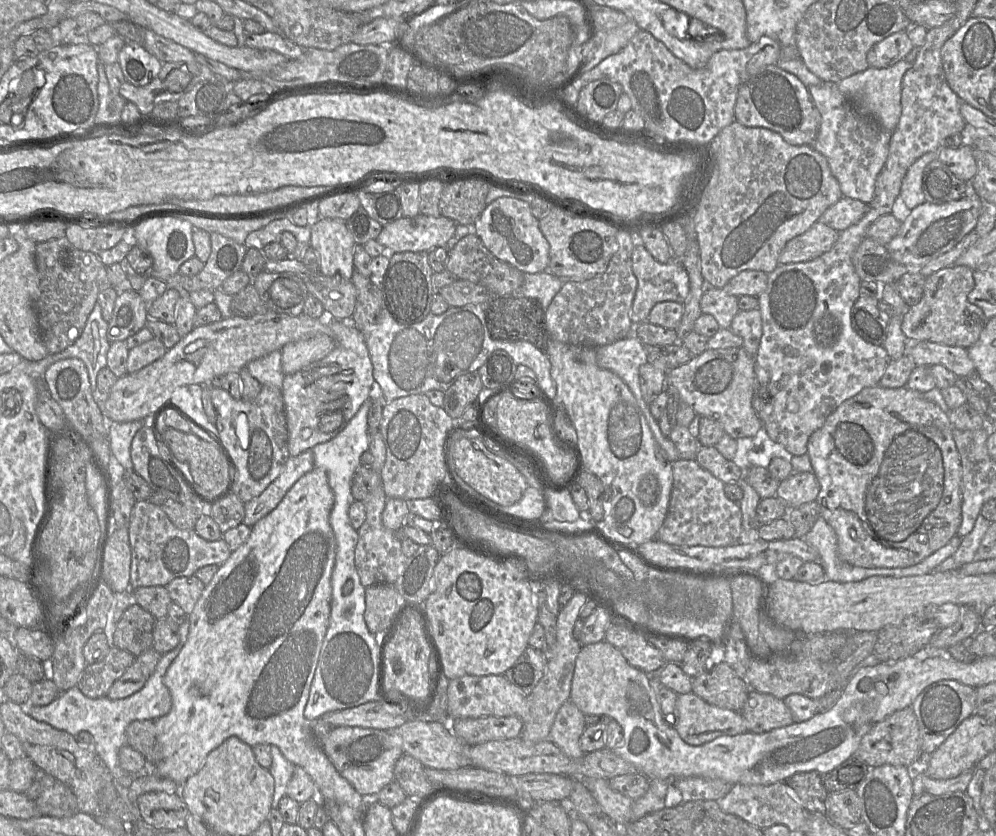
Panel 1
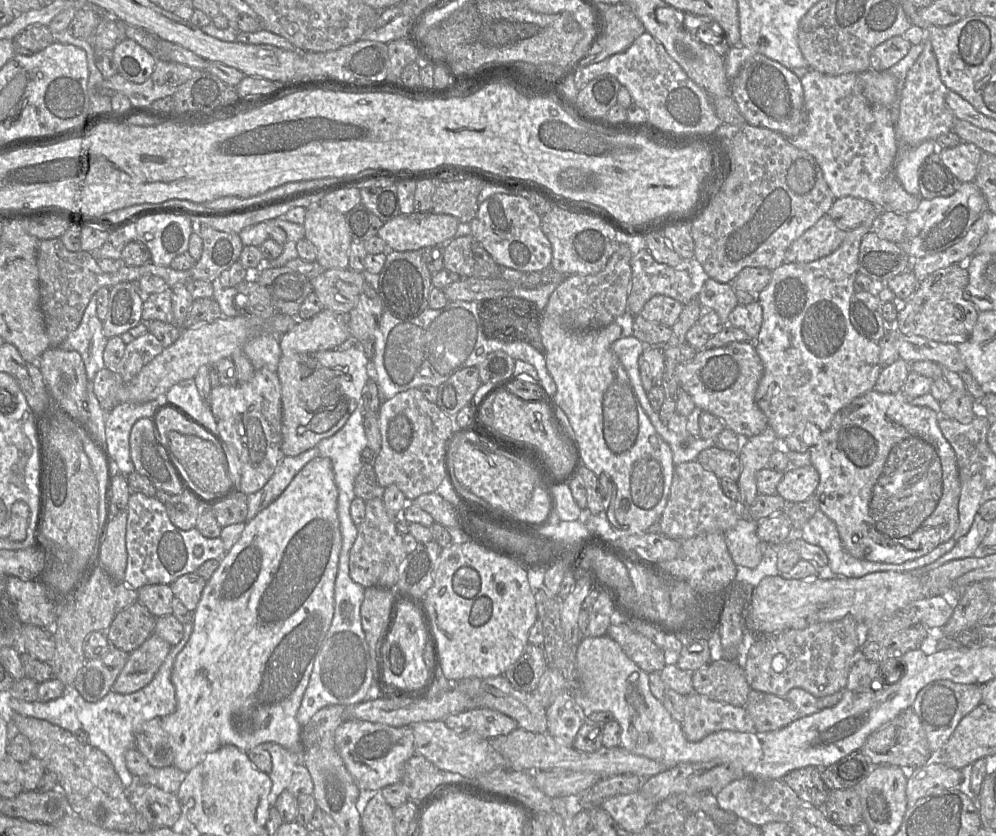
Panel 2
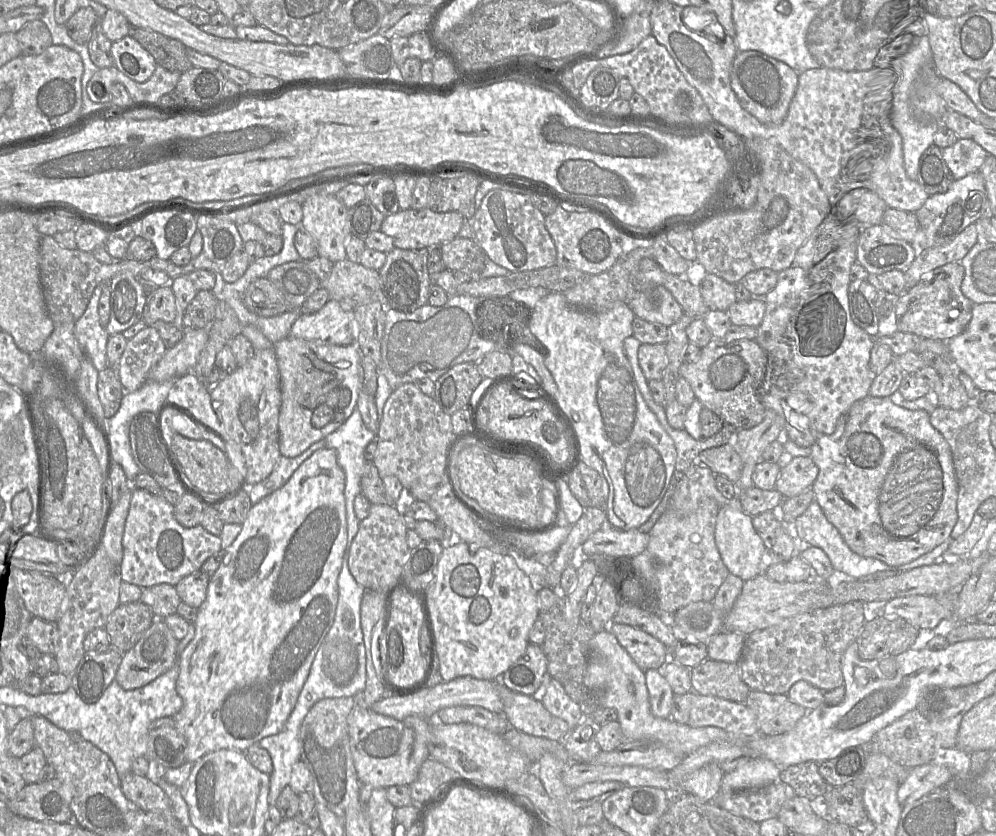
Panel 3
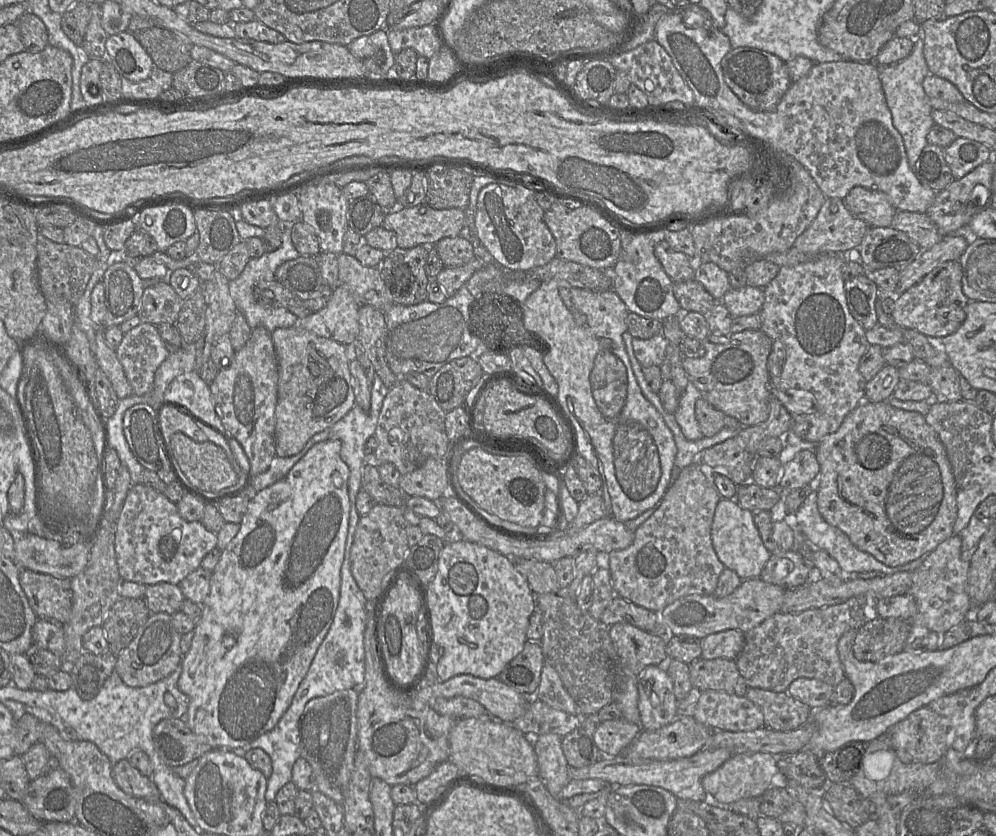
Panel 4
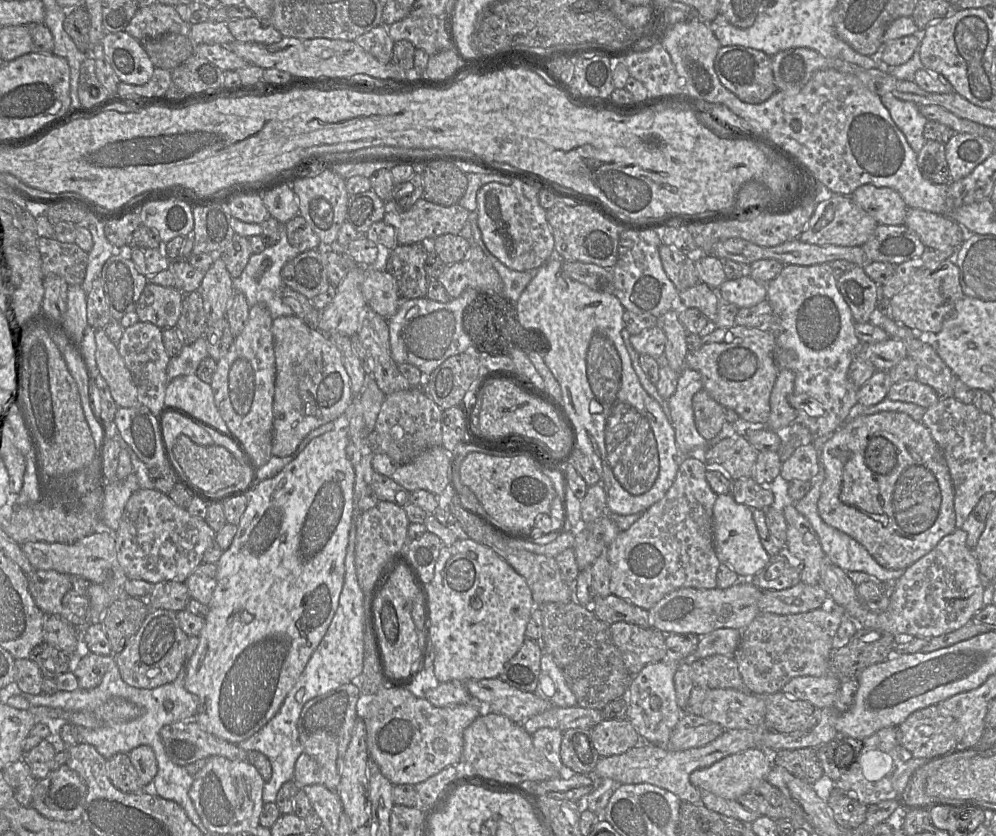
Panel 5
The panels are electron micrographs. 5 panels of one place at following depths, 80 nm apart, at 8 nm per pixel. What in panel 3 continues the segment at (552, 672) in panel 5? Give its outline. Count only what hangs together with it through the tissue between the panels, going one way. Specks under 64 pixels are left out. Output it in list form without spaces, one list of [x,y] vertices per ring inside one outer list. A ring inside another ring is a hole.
[[[546,673],[543,682],[532,696],[541,701],[544,707],[554,716],[563,719],[570,727],[576,728],[584,718],[579,705],[564,690],[564,687]]]

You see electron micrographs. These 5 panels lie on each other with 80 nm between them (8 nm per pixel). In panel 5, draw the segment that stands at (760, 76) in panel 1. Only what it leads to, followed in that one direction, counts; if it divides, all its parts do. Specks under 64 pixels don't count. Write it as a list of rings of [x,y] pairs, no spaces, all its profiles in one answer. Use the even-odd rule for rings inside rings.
[[[741,45],[721,46],[714,60],[714,69],[723,86],[739,99],[750,104],[760,104],[777,92],[771,57],[760,50]]]

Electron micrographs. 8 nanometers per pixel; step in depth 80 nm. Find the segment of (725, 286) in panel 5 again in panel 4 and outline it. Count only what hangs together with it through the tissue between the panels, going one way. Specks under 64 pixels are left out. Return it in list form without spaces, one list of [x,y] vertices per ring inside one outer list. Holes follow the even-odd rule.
[[[750,285],[731,288],[723,296],[722,302],[733,318],[756,314],[763,305],[764,291],[763,288]]]

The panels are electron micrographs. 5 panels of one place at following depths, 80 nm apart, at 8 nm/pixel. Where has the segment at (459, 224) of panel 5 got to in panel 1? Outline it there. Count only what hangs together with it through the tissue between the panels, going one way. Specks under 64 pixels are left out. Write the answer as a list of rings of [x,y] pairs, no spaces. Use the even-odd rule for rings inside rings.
[[[418,214],[405,217],[383,226],[376,240],[394,252],[429,251],[445,246],[455,234],[457,223],[445,216]]]

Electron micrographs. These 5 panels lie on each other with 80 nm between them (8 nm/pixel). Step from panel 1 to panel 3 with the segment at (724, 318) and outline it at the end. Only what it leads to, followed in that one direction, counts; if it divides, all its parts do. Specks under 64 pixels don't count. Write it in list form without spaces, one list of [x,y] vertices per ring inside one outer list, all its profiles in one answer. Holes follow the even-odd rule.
[[[707,273],[699,288],[705,304],[711,310],[727,311],[737,301],[734,284],[715,274]]]

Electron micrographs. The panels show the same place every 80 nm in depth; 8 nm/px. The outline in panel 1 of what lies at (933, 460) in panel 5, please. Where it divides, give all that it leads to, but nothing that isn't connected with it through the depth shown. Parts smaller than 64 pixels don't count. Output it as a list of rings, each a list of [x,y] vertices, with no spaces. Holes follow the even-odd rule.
[[[879,385],[864,388],[852,398],[844,401],[835,411],[833,411],[825,420],[823,426],[816,430],[809,438],[807,443],[807,454],[809,455],[813,472],[817,477],[820,485],[820,490],[816,498],[819,506],[819,516],[822,516],[826,522],[834,529],[837,536],[838,557],[844,563],[852,566],[863,568],[906,568],[913,566],[923,561],[925,558],[936,552],[938,549],[945,546],[956,534],[962,521],[962,477],[961,477],[961,461],[957,451],[955,441],[952,435],[952,427],[947,415],[940,409],[940,407],[924,398],[924,393],[912,390],[907,386],[901,388],[884,388]]]

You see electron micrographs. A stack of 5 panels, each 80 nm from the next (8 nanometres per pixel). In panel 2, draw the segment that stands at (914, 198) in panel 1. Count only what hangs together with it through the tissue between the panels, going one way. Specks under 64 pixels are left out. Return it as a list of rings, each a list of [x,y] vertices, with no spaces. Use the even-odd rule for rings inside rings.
[[[927,140],[910,148],[898,148],[895,164],[895,174],[906,192],[919,196],[918,169],[922,162],[932,153],[939,153],[935,140]]]

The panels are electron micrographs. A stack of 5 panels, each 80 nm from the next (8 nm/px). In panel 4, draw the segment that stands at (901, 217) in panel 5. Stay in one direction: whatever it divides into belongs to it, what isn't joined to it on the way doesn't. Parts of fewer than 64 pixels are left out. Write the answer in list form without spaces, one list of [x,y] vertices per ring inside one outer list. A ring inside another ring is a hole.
[[[855,186],[843,198],[845,207],[871,227],[890,227],[896,209],[888,196],[881,192]]]

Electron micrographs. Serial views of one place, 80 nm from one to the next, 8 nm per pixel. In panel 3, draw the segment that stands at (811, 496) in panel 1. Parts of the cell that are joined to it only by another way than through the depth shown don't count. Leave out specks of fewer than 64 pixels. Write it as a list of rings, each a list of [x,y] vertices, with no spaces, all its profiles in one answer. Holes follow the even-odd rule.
[[[797,456],[781,468],[775,488],[784,498],[801,494],[812,487],[819,469],[810,456]]]

